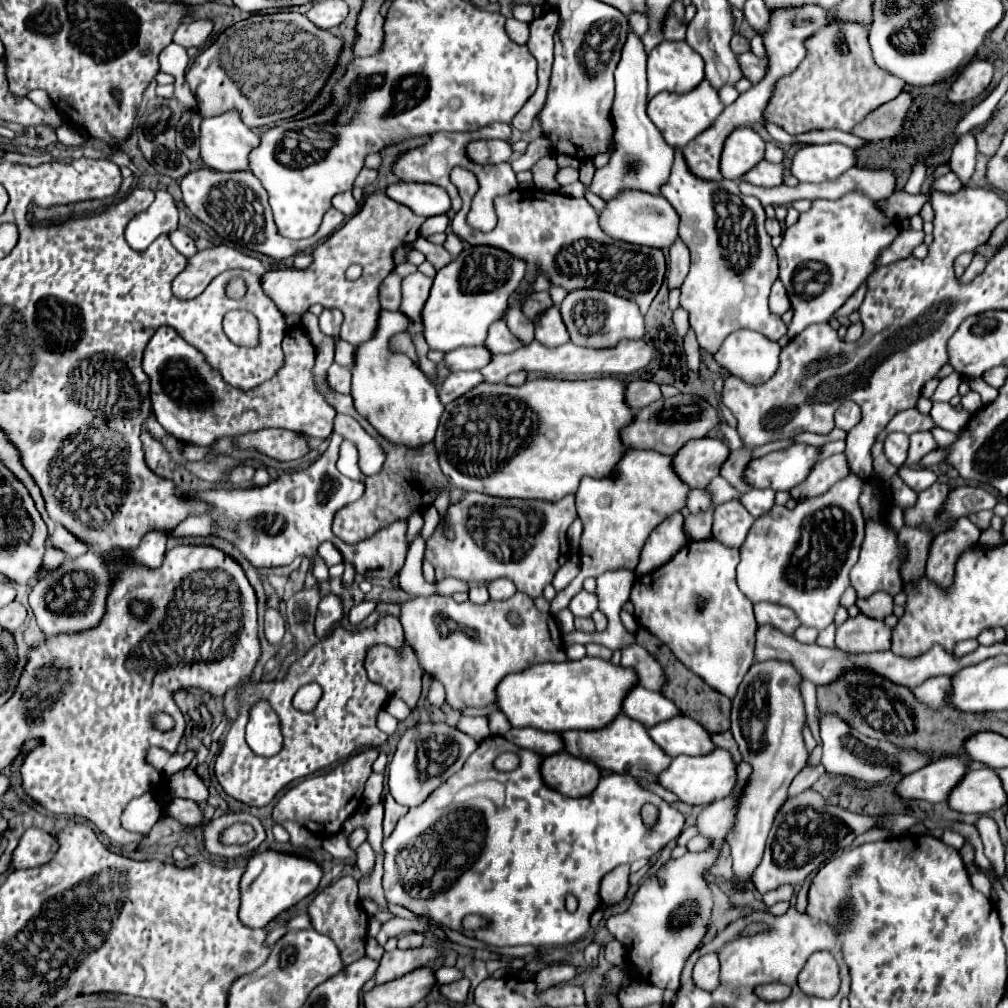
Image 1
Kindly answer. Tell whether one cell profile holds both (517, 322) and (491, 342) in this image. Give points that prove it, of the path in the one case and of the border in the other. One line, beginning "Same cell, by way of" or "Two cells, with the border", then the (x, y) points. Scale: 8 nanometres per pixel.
Two cells, with the border (505, 319), (508, 328), (512, 331), (512, 334), (514, 334), (514, 336), (517, 336), (524, 343), (524, 346)

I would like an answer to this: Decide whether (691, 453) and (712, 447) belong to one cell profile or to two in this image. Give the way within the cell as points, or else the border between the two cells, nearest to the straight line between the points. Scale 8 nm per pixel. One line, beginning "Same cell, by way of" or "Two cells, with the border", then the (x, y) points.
Same cell, by way of (700, 447)

